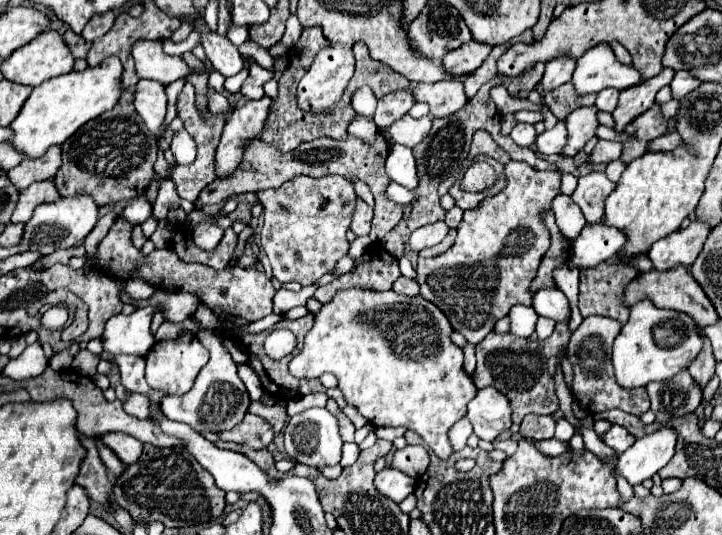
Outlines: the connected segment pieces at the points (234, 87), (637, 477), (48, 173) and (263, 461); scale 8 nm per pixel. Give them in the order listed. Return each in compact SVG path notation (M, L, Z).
M244 68L242 72L238 72L236 76L230 76L224 80L224 87L230 93L236 93L240 90L244 82L244 78L248 76L248 68Z
M666 426L638 438L626 452L618 456L618 470L634 486L652 478L674 456L678 432Z
M54 146L54 148L50 148L50 152L46 152L46 156L38 158L38 160L24 158L16 168L12 168L8 172L10 174L10 182L18 190L24 190L32 182L50 180L58 172L60 164L62 164L62 152L60 152L60 146Z
M218 440L218 442L214 442L218 448L226 448L226 450L236 450L236 452L240 452L240 454L244 454L244 456L248 456L250 460L254 460L260 468L264 468L266 470L266 474L270 476L270 480L276 480L278 478L278 472L276 472L276 468L274 468L274 458L272 458L272 452L268 452L266 448L264 450L252 450L250 446L240 446L240 444L234 444L234 442L222 442L222 440Z

